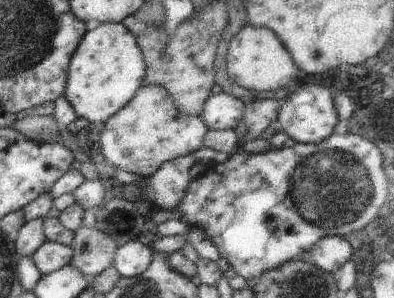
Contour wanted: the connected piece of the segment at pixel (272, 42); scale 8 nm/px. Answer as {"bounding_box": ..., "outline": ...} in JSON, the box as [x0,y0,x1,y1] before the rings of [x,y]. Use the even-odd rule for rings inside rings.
{"bounding_box":[227,25,299,92],"outline":[[[245,25],[230,41],[227,55],[228,76],[233,83],[250,91],[268,92],[286,88],[296,79],[299,71],[278,35],[264,27]]]}

